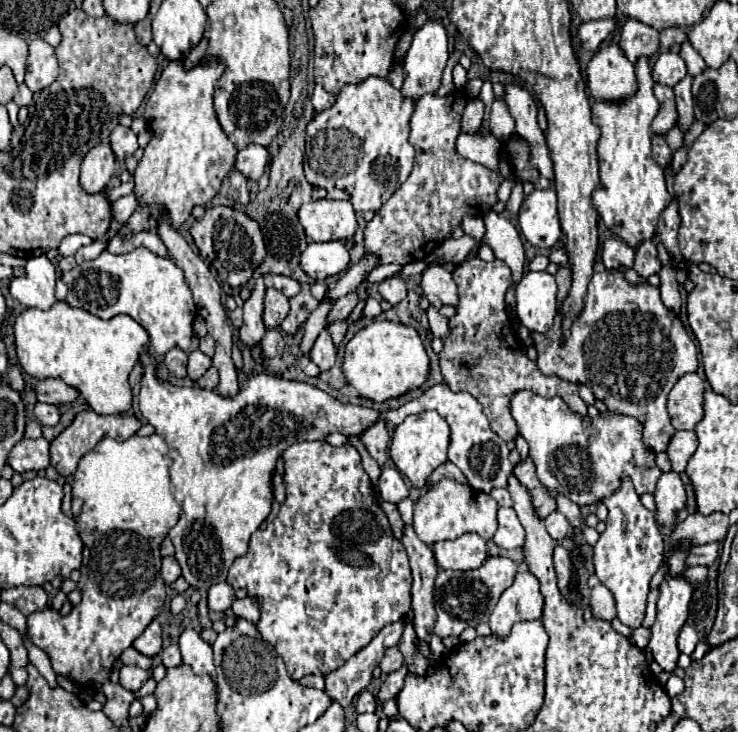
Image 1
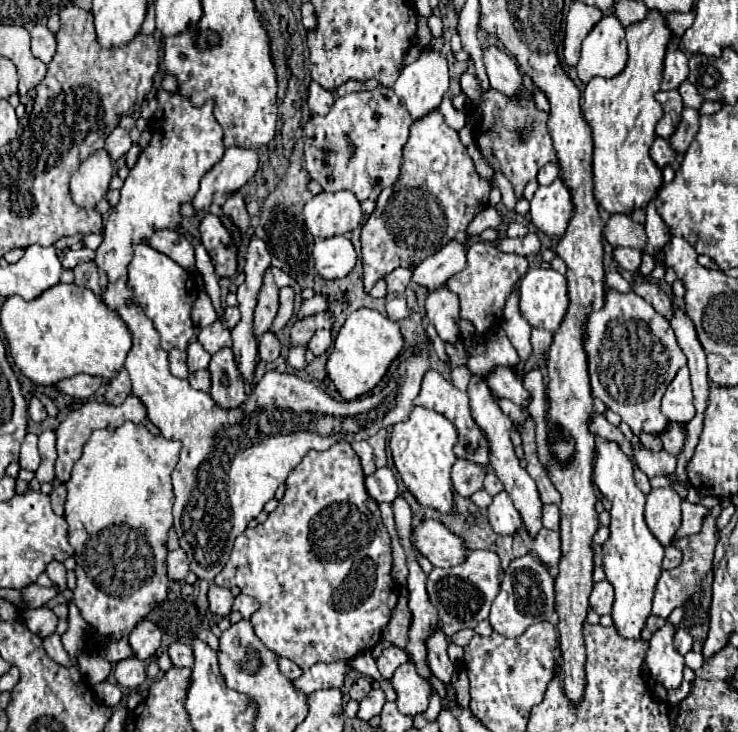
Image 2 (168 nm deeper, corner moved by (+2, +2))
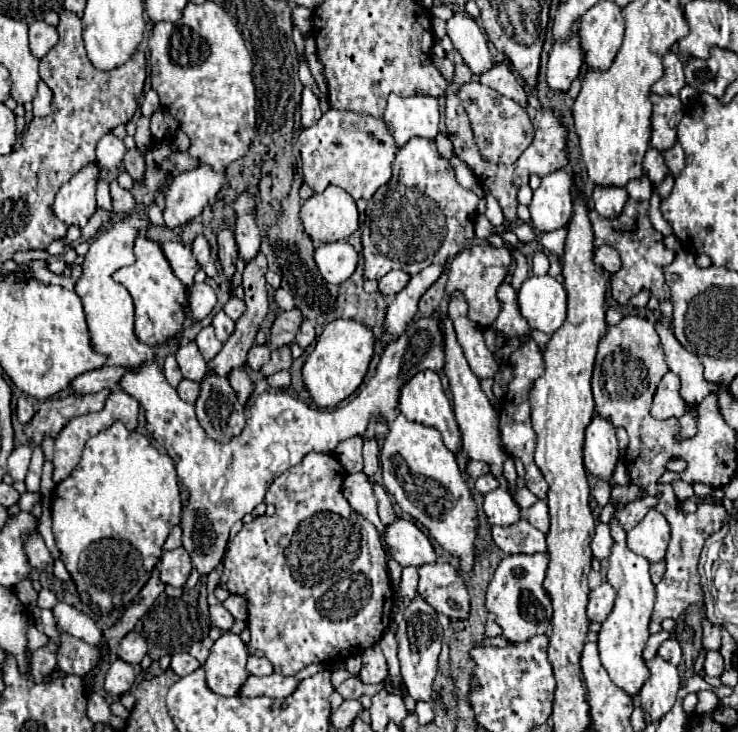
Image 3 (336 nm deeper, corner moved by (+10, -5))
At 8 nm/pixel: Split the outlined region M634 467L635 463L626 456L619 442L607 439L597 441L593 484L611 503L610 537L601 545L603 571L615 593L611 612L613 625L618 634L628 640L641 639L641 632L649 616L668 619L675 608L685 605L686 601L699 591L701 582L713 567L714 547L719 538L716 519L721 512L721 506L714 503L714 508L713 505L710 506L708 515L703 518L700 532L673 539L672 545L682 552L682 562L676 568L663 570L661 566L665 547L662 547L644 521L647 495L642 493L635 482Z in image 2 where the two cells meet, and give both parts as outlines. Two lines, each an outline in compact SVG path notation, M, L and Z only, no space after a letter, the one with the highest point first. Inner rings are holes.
M600 439L595 448L593 484L610 500L610 537L602 546L603 571L612 584L615 600L611 618L616 631L628 640L641 639L646 619L651 616L655 588L663 572L665 547L658 542L644 521L647 495L638 488L634 478L635 463L623 452L619 442Z
M714 503L710 506L710 511L702 521L702 529L696 534L686 536L685 538L675 538L672 541L672 545L676 549L682 552L682 562L676 568L671 570L663 570L659 576L655 588L655 596L653 599L653 605L651 608L651 615L659 616L664 619L668 619L671 612L680 606L685 605L686 601L692 597L694 593L699 591L701 582L704 580L712 569L712 558L714 557L714 547L716 547L716 541L718 540L718 528L716 527L716 519L721 512L721 506L718 503Z

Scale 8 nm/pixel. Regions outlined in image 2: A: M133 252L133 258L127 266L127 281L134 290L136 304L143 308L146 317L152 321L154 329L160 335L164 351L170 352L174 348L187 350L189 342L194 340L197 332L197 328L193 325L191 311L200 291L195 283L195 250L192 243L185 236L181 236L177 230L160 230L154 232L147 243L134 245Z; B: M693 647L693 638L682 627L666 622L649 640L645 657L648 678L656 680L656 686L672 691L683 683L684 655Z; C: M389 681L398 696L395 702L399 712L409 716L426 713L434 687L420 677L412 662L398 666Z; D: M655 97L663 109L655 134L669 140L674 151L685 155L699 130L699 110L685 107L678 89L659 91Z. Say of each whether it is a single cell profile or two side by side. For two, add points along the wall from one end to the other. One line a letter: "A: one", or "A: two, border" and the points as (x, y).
A: two, border (147, 244), (161, 251), (193, 273)
B: two, border (677, 627), (672, 638), (672, 645), (683, 655)
C: one
D: two, border (684, 106), (680, 115), (680, 121), (669, 139)

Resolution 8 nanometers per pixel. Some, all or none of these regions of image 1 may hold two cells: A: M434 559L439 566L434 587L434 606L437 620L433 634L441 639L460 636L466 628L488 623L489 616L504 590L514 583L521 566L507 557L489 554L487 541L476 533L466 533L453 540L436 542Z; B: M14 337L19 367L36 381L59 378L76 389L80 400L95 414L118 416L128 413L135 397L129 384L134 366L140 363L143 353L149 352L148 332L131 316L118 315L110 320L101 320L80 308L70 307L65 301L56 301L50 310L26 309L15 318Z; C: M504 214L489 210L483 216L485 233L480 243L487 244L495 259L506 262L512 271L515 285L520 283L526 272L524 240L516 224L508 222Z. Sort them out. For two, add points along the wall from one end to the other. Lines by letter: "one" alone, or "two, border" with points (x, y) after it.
A: two, border (490, 555), (478, 567), (473, 569), (440, 568)
B: one
C: one

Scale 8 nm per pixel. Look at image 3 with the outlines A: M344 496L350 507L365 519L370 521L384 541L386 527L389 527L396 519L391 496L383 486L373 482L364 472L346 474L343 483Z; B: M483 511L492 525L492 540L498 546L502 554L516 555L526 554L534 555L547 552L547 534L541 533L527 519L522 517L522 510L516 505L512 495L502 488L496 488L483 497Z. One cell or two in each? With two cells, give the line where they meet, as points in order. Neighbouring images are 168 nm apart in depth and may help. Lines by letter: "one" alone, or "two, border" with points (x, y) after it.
A: two, border (374, 482), (373, 492), (377, 501), (377, 512), (385, 527)
B: two, border (522, 517), (506, 526), (492, 526)

